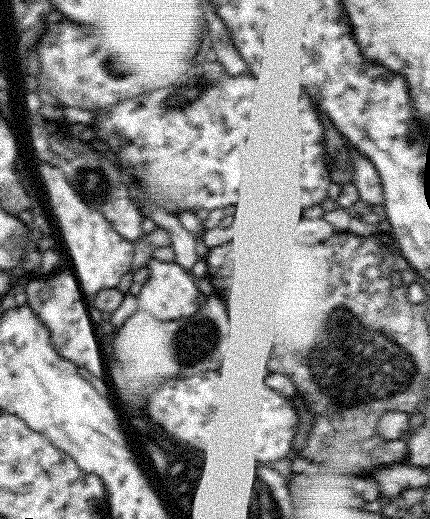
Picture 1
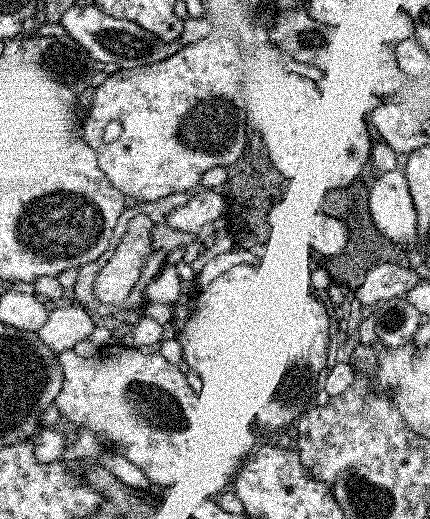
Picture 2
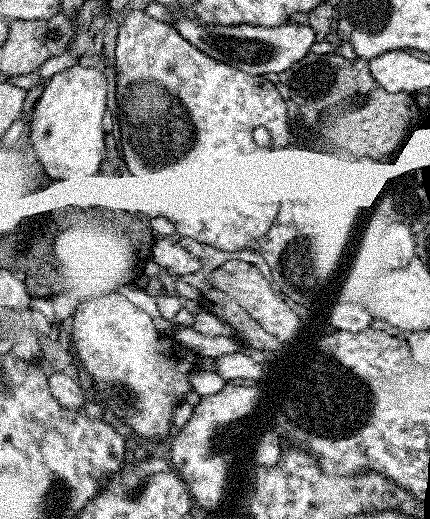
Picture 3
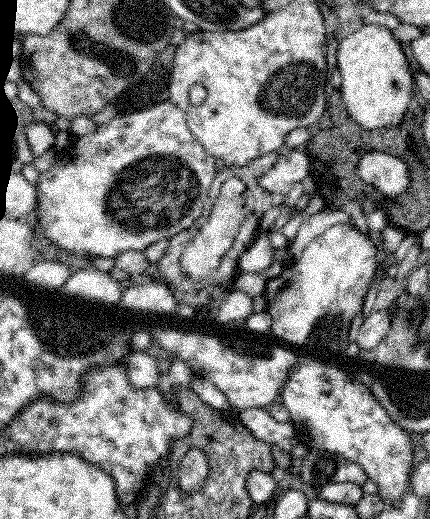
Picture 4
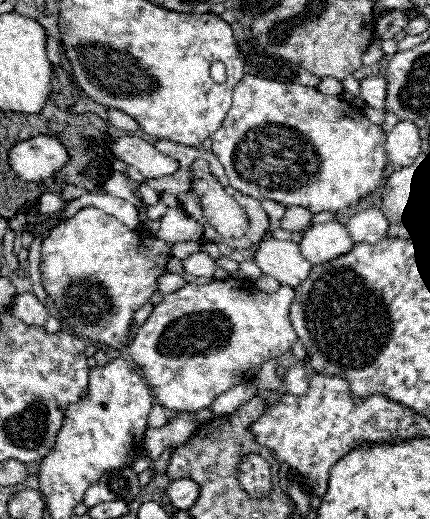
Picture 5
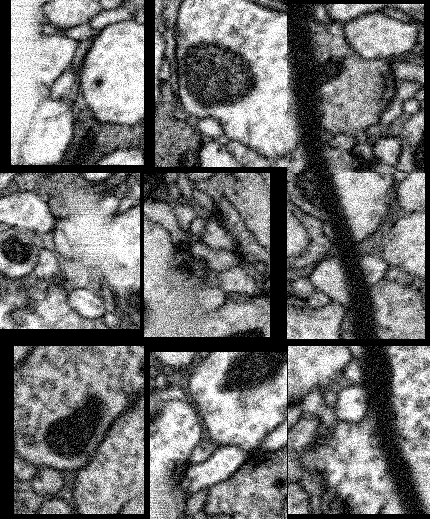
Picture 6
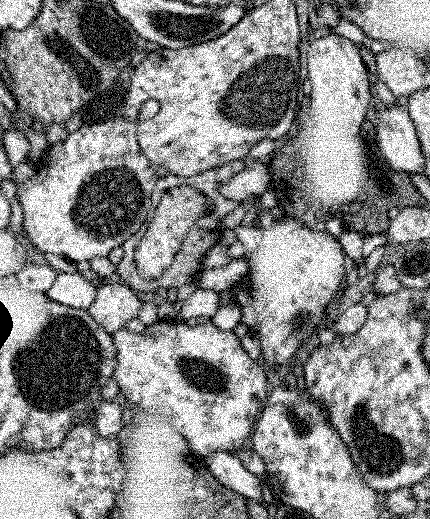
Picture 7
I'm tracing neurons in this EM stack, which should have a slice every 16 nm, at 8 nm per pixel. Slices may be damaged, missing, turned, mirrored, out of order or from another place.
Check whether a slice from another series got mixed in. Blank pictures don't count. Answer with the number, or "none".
1

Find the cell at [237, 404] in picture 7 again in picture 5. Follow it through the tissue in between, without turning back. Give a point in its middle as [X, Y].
[210, 335]

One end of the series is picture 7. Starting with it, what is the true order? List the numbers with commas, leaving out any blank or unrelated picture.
7, 3, 6, 4, 2, 5

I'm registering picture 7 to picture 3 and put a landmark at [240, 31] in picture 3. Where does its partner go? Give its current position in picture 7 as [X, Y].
[183, 9]

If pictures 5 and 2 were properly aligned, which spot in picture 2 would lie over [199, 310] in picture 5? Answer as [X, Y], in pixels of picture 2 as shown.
[150, 382]

